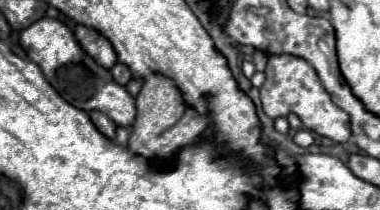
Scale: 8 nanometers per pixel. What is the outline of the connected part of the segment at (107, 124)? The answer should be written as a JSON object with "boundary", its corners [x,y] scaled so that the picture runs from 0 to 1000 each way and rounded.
{"boundary":[[[239,524],[234,552],[239,552],[245,590],[255,600],[255,619],[261,619],[266,638],[276,638],[287,667],[303,657],[303,610],[308,610],[308,590],[303,590],[282,543],[271,543],[271,533],[261,533],[261,524]]]}

